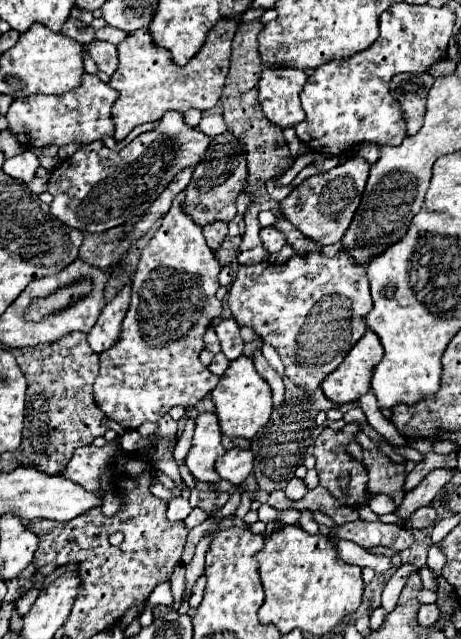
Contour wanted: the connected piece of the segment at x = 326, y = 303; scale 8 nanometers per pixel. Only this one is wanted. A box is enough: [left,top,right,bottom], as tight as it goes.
[228,251,372,391]

